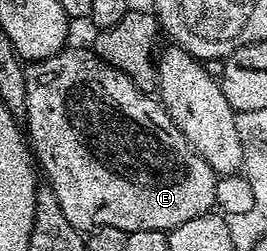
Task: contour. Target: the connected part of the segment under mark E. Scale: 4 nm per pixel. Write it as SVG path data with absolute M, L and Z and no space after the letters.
M64 47L55 57L49 57L43 61L36 61L25 66L26 70L26 115L24 118L25 128L28 130L28 144L32 150L32 156L42 169L46 172L45 180L48 182L50 190L56 195L60 203L60 211L68 218L68 223L80 231L90 231L97 226L107 225L123 230L125 234L136 231L152 231L161 229L169 231L177 227L180 223L188 223L188 219L203 217L205 213L211 212L215 208L214 196L216 195L216 174L212 167L197 153L184 139L184 135L172 123L168 111L163 107L162 102L150 97L149 92L143 91L139 86L128 79L114 66L110 65L103 57L97 57L93 48L70 49Z

